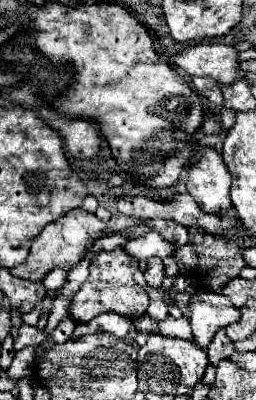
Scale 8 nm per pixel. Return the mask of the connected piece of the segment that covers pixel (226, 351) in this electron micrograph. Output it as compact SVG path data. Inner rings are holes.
M219 329L219 333L215 335L213 343L207 347L207 355L209 355L209 365L207 365L207 371L205 371L205 377L203 377L203 383L213 383L215 381L215 369L219 365L219 361L223 359L229 359L231 355L235 353L233 349L233 341L227 339L225 331Z

